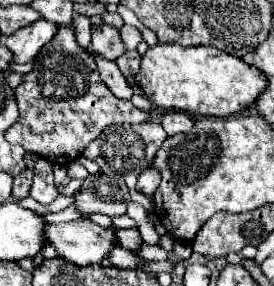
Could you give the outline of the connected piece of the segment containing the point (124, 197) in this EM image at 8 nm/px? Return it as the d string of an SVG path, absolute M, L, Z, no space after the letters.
M90 174L74 200L74 204L84 216L92 212L100 212L106 216L122 216L126 214L128 202L130 190L126 182L112 180L104 174Z

